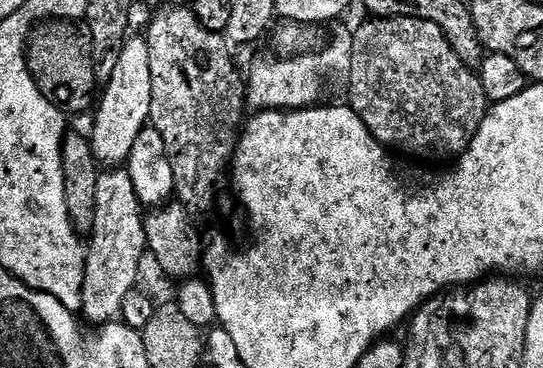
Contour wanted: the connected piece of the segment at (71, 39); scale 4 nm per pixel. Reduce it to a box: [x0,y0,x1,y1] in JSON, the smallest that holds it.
[26,19,98,115]

